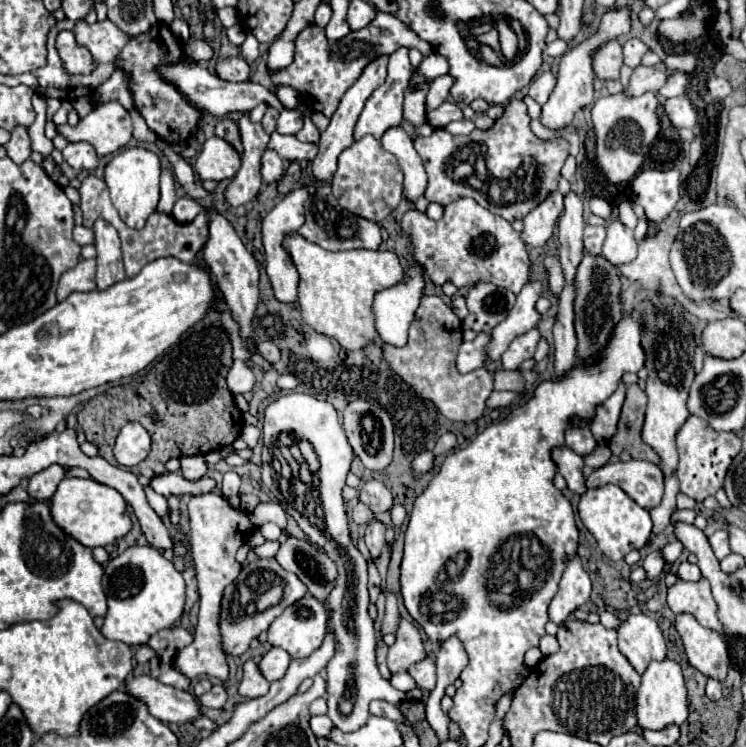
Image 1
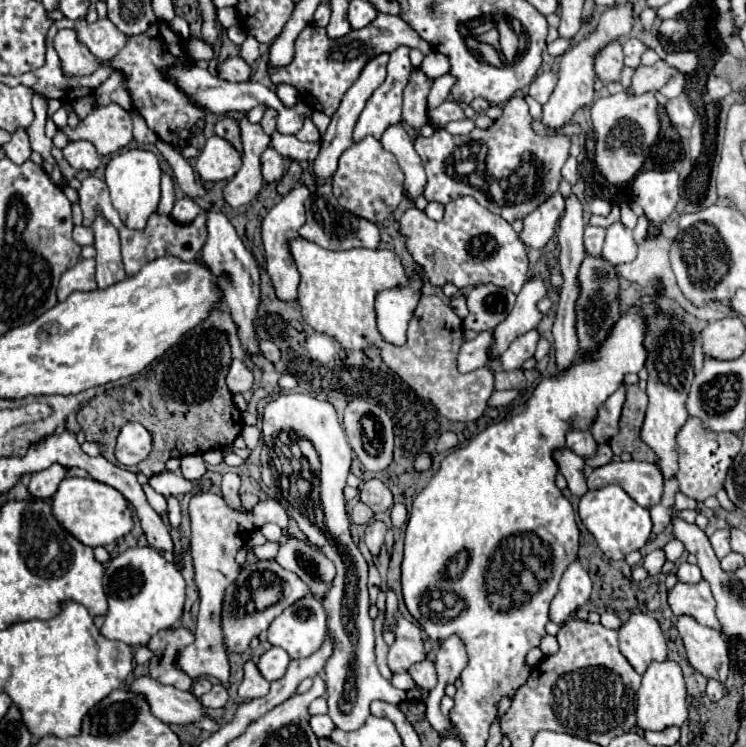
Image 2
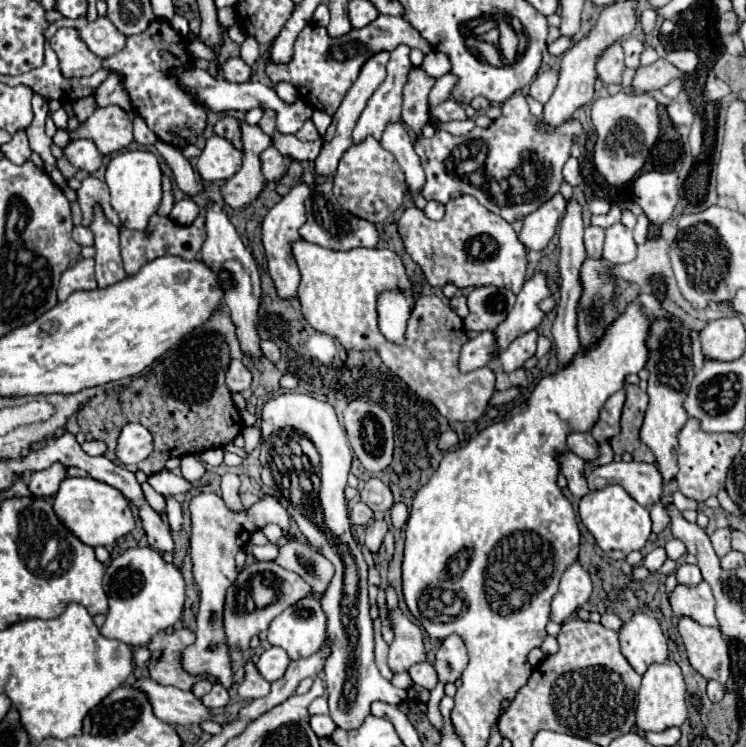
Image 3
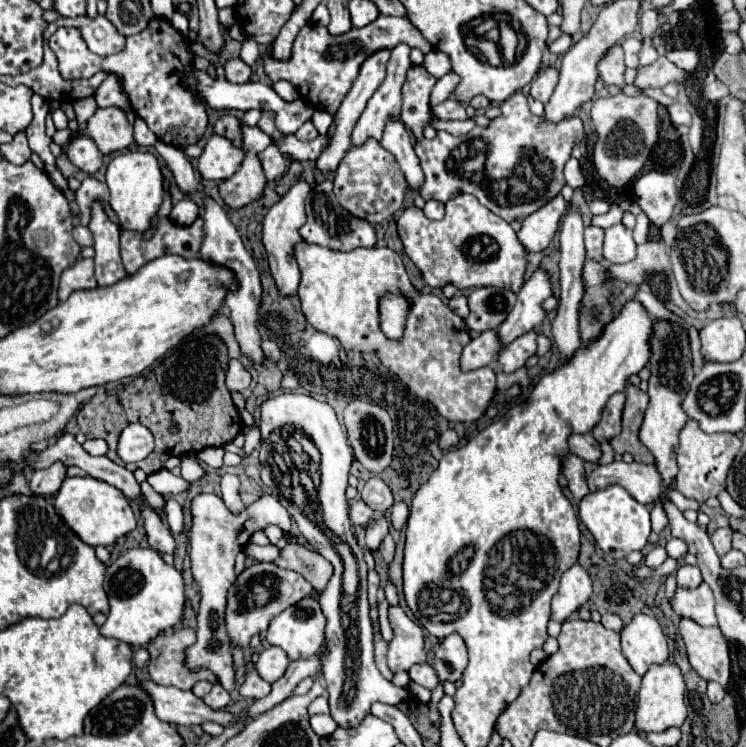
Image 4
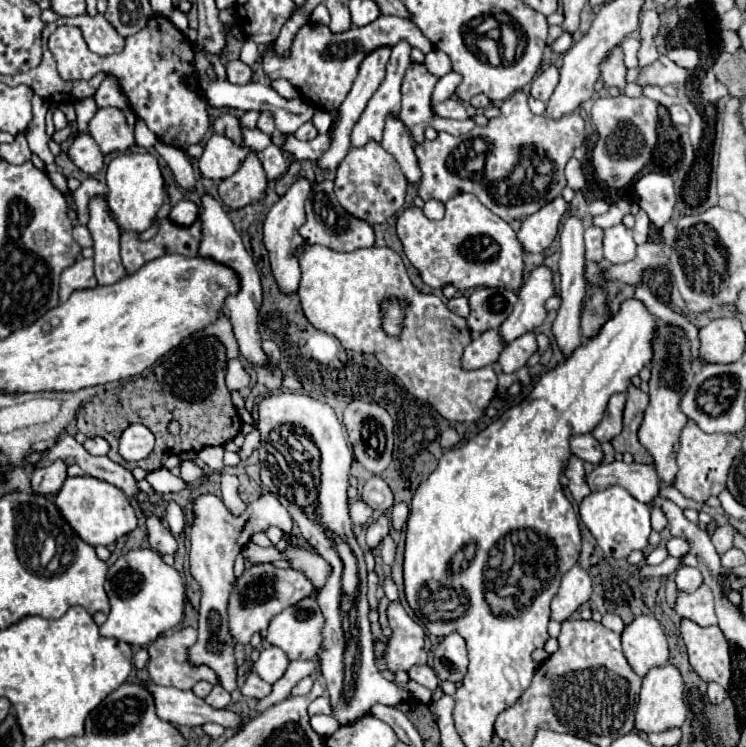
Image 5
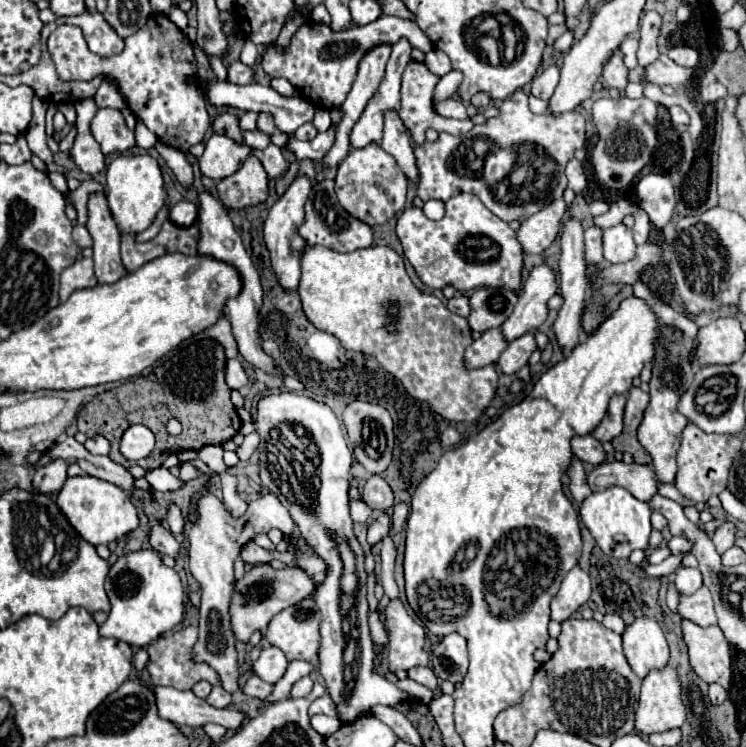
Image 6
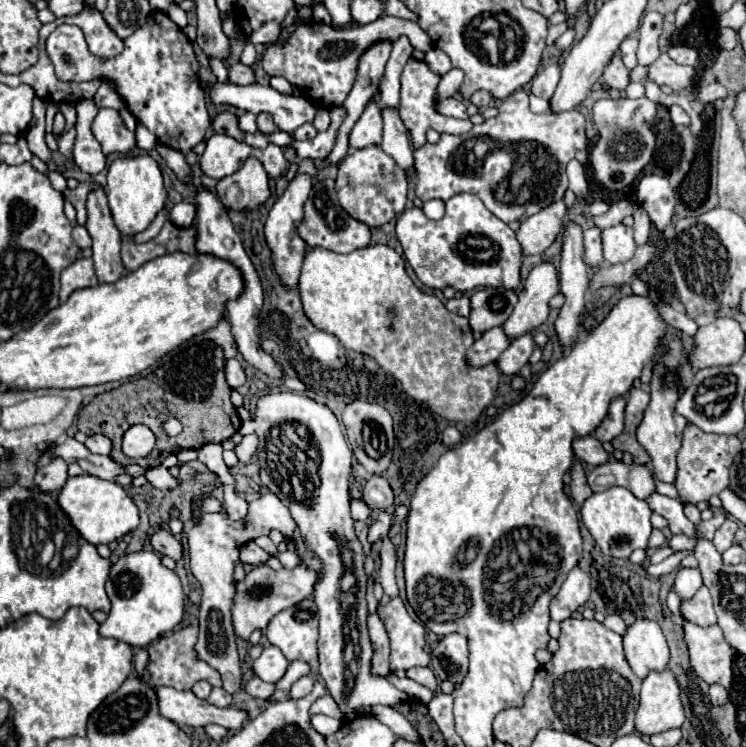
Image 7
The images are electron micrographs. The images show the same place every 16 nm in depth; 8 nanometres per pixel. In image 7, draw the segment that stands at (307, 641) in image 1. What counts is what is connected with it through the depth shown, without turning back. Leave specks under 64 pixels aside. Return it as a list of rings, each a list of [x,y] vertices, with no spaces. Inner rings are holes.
[[[306,598],[276,614],[268,624],[266,638],[284,652],[288,662],[312,662],[318,658],[318,622],[318,608],[312,598]]]

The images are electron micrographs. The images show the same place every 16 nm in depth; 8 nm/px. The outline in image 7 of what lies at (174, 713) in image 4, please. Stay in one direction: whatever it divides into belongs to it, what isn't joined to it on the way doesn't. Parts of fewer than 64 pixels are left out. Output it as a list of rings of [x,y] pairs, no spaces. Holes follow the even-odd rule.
[[[156,688],[160,716],[172,720],[178,726],[206,726],[220,724],[228,730],[240,730],[248,720],[244,710],[236,708],[216,708],[206,700],[196,698],[190,690],[180,692],[176,688]]]

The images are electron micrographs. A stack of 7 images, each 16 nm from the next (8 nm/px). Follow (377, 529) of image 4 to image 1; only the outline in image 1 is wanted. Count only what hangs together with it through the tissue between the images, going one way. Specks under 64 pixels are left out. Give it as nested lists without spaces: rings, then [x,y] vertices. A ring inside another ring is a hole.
[[[370,522],[366,526],[366,532],[364,532],[364,540],[366,540],[366,546],[372,554],[372,558],[380,558],[384,546],[386,546],[386,540],[384,540],[384,532],[386,532],[386,526],[382,522]]]

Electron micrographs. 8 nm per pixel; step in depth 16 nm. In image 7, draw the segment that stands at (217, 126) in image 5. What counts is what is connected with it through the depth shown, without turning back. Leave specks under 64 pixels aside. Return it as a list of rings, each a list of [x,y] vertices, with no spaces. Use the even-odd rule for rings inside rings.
[[[222,112],[214,118],[212,128],[216,134],[226,134],[232,136],[234,140],[244,140],[244,132],[238,128],[238,116],[234,116],[232,112]]]

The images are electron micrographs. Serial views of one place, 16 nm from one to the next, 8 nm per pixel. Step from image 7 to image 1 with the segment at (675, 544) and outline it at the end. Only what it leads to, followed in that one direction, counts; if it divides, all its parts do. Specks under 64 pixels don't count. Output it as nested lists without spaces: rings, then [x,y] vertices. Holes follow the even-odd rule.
[[[674,540],[662,548],[662,556],[666,562],[674,562],[680,556],[680,552],[682,552],[682,544],[678,540]]]

